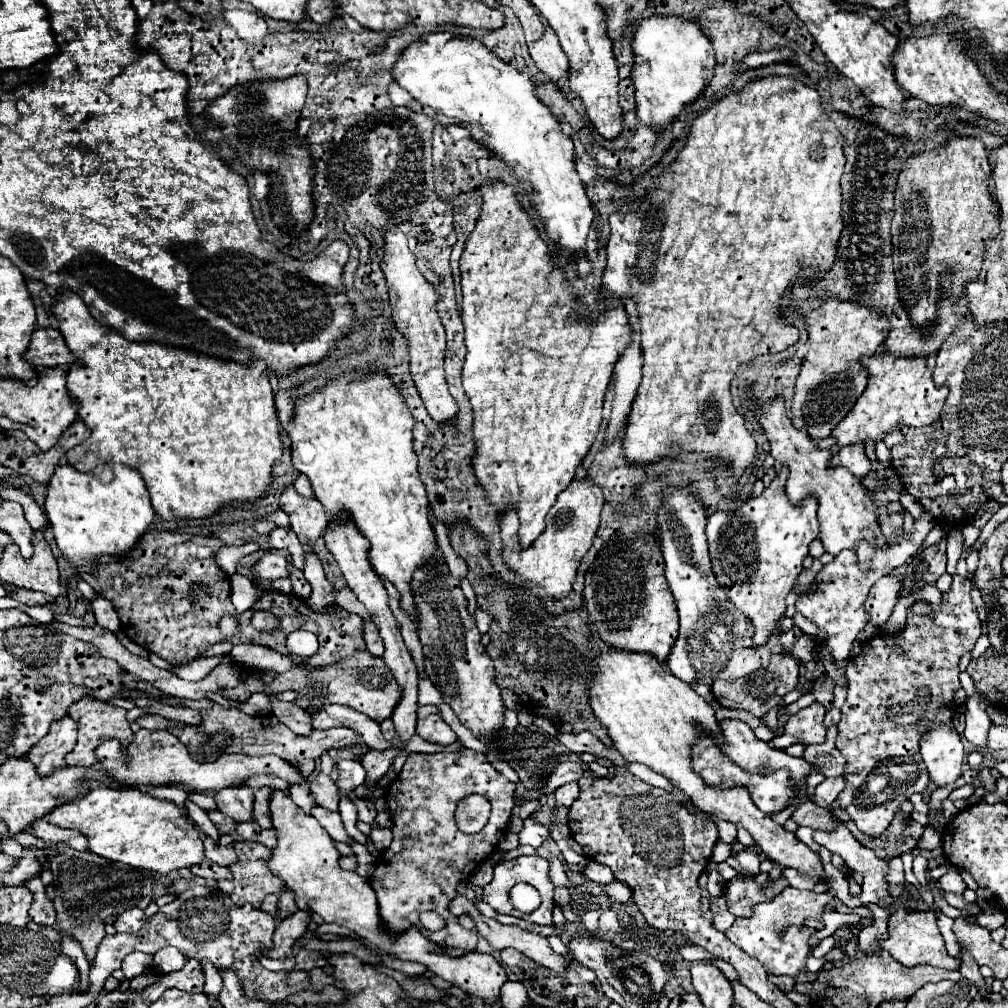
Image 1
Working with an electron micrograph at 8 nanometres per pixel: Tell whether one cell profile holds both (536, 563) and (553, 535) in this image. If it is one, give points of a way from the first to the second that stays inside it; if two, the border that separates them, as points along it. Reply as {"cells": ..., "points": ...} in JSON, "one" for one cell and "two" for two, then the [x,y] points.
{"cells":"one","points":[[549,550]]}

